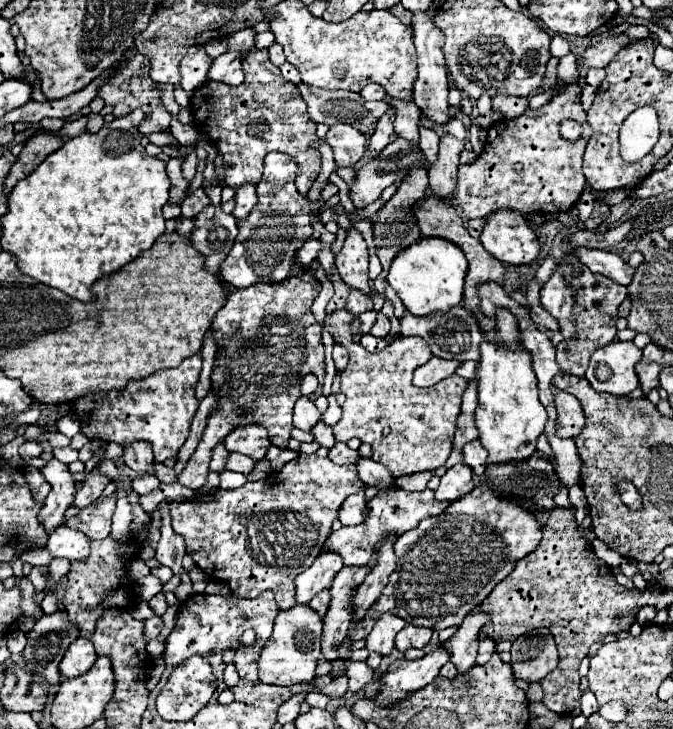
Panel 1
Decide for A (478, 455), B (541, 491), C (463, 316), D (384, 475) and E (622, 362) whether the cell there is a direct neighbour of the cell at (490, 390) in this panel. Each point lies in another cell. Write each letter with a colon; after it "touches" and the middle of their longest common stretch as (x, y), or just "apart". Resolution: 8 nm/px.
A: touches (485, 448)
B: touches (512, 460)
C: touches (478, 347)
D: apart
E: apart

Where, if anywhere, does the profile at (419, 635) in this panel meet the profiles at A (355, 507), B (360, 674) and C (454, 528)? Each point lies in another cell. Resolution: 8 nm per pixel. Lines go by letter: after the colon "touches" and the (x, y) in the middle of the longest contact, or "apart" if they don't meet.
A: apart
B: apart
C: touches (420, 626)

